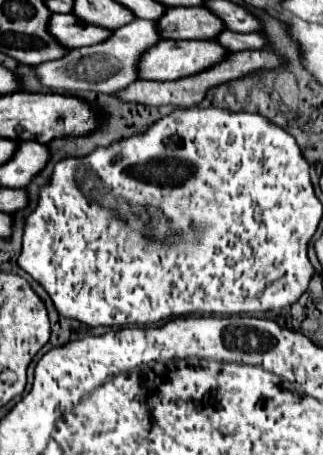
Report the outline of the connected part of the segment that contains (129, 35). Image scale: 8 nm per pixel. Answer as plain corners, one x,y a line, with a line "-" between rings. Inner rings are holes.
136,20
130,22
128,26
122,26
118,30
112,32
110,38
106,38
104,42
92,44
92,46
84,46
84,48
74,48
70,50
64,58
58,60
50,60
50,62
40,62
34,66
36,78
38,82
54,92
116,92
124,86
128,86
128,82
138,80
136,78
136,62
140,58
140,54
156,44
160,40
160,36
154,30
154,22
148,20

